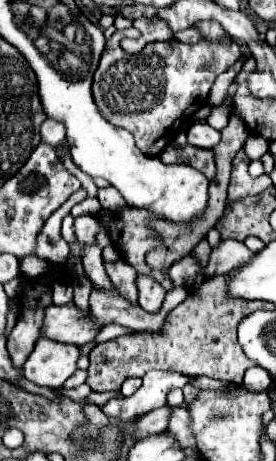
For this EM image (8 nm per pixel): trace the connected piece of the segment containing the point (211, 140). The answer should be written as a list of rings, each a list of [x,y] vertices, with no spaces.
[[[193,123],[187,129],[187,139],[189,139],[189,145],[193,145],[193,147],[213,149],[221,141],[221,133],[207,123]]]

